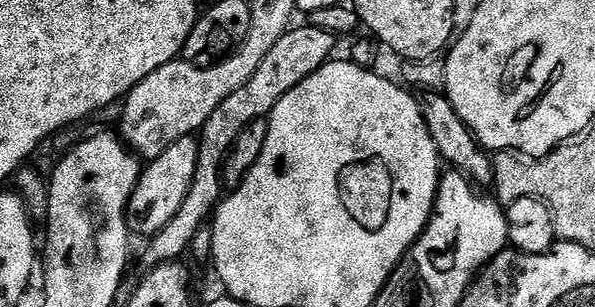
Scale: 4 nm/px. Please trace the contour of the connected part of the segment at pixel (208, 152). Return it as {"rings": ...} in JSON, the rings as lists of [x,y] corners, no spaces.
{"rings":[[[310,26],[292,27],[279,39],[277,46],[269,50],[265,62],[257,66],[257,74],[253,74],[253,78],[249,78],[249,82],[241,86],[241,90],[233,90],[233,94],[229,94],[229,98],[225,98],[225,102],[221,102],[221,106],[217,106],[217,110],[209,114],[197,136],[199,154],[193,186],[189,186],[189,194],[181,210],[173,214],[173,222],[169,222],[169,226],[165,226],[156,236],[150,237],[148,244],[151,245],[143,256],[144,269],[153,269],[158,264],[170,264],[191,252],[193,238],[197,238],[197,234],[212,219],[215,209],[221,203],[225,165],[239,136],[251,124],[270,117],[271,111],[278,106],[281,98],[285,98],[285,94],[289,94],[289,90],[305,82],[305,78],[312,76],[322,64],[328,63],[336,55],[335,44],[337,38],[331,32]]]}

